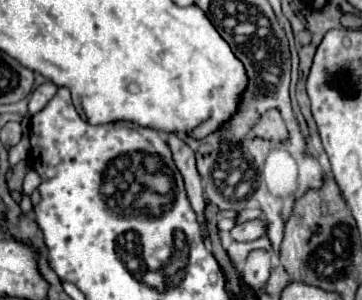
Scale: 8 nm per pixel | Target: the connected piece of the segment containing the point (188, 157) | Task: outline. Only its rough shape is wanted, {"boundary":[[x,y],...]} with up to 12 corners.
{"boundary":[[168,133],[168,147],[184,177],[188,199],[204,225],[204,195],[194,151]]}

